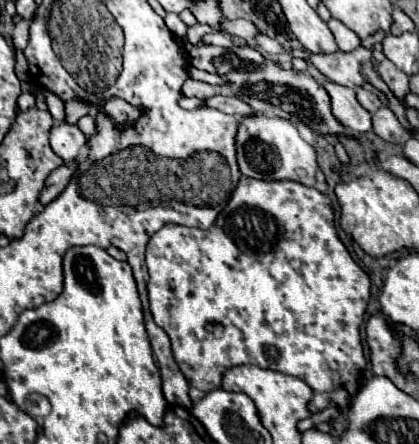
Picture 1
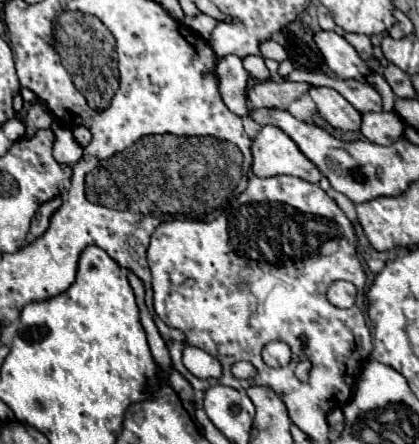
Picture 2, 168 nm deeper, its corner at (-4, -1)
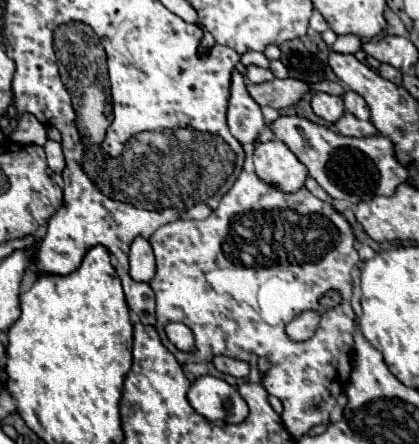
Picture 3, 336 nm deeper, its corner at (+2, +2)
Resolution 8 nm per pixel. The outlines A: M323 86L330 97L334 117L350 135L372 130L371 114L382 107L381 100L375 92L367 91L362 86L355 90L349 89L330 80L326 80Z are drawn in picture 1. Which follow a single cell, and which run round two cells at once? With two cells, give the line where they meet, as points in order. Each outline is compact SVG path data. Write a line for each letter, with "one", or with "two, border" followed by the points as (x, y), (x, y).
A: two, border (355, 90), (357, 100), (371, 113)

